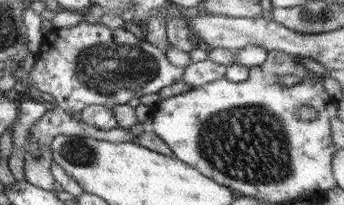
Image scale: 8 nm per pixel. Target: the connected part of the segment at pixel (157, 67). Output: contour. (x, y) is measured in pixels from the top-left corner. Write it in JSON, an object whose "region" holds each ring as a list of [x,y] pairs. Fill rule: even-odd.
{"region":[[[86,18],[74,26],[57,28],[46,34],[46,43],[35,56],[35,63],[30,72],[31,86],[39,92],[49,93],[60,108],[67,113],[81,113],[89,105],[103,105],[113,110],[116,106],[128,104],[131,99],[152,93],[159,94],[163,87],[183,80],[186,67],[177,67],[168,59],[166,51],[159,50],[145,39],[137,39],[125,28],[111,31],[103,24],[91,24]]]}

